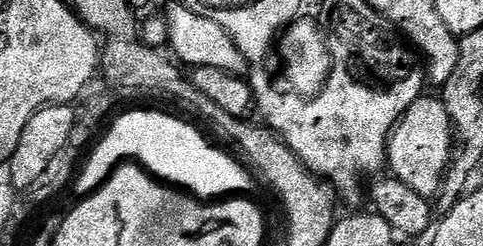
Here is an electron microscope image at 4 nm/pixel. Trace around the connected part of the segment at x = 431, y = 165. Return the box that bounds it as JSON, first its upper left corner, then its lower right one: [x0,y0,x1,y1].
[386,95,454,199]

